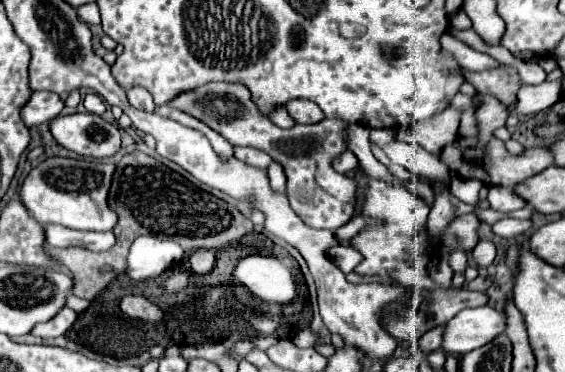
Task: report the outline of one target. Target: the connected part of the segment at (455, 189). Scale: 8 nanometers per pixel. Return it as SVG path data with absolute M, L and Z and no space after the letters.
M453 178L449 184L453 196L457 196L461 202L477 206L479 204L479 190L483 188L481 182L475 180L463 180L463 178Z

